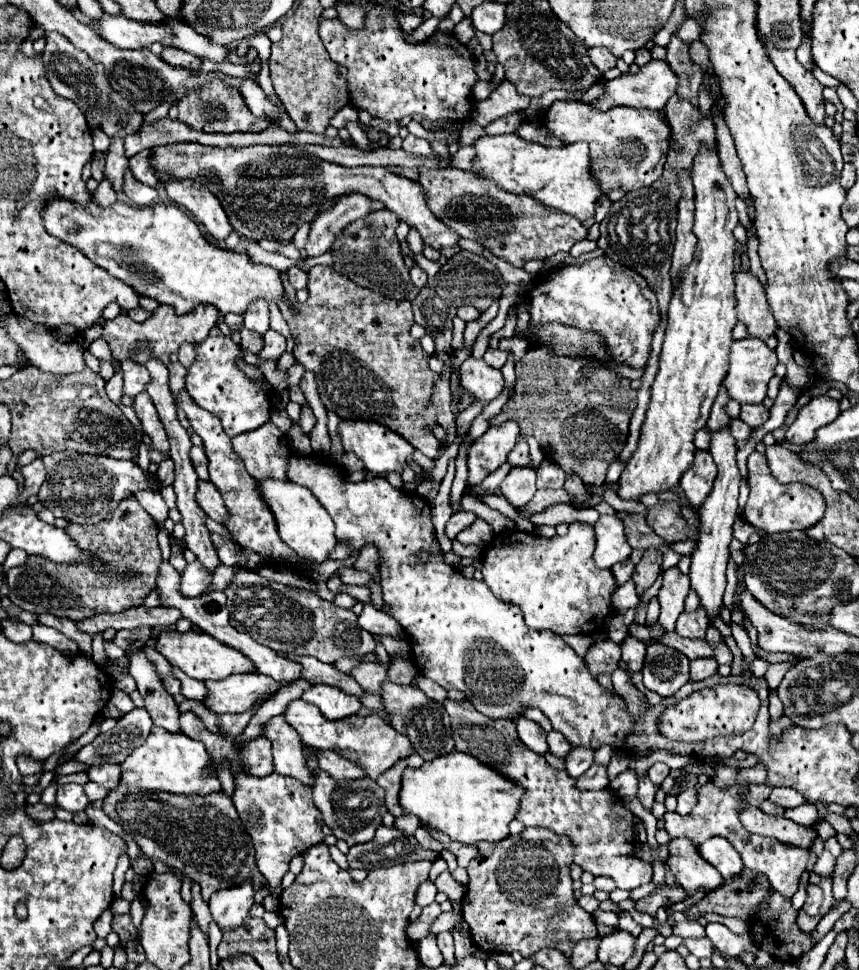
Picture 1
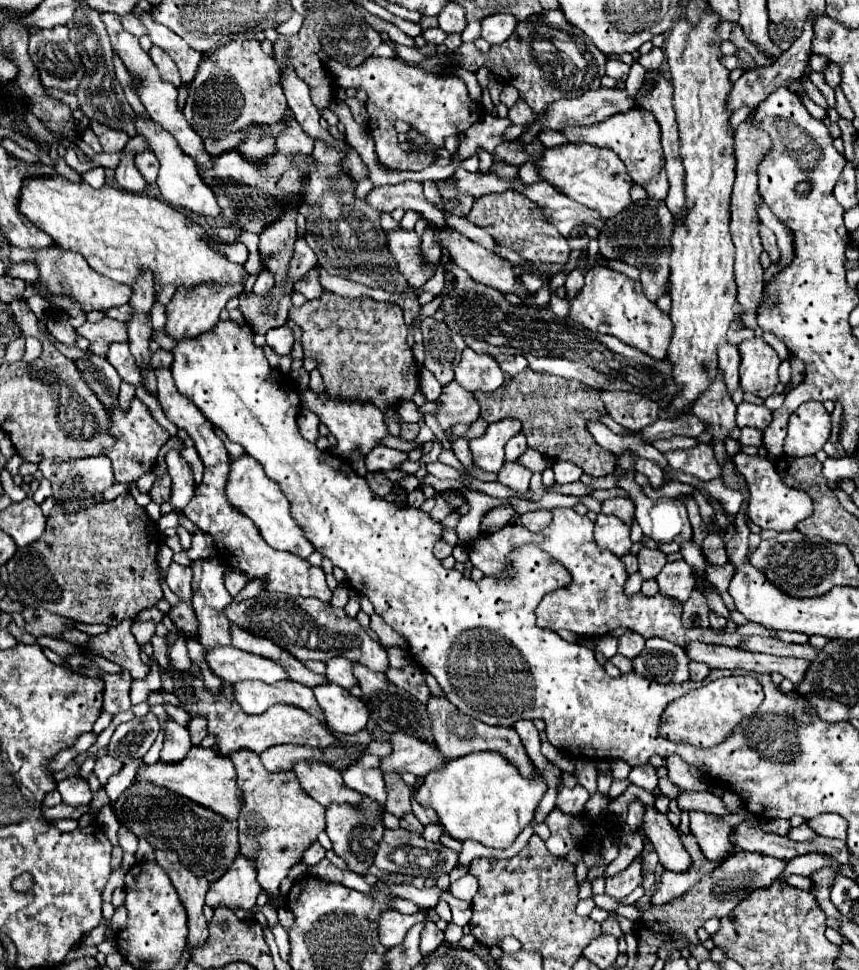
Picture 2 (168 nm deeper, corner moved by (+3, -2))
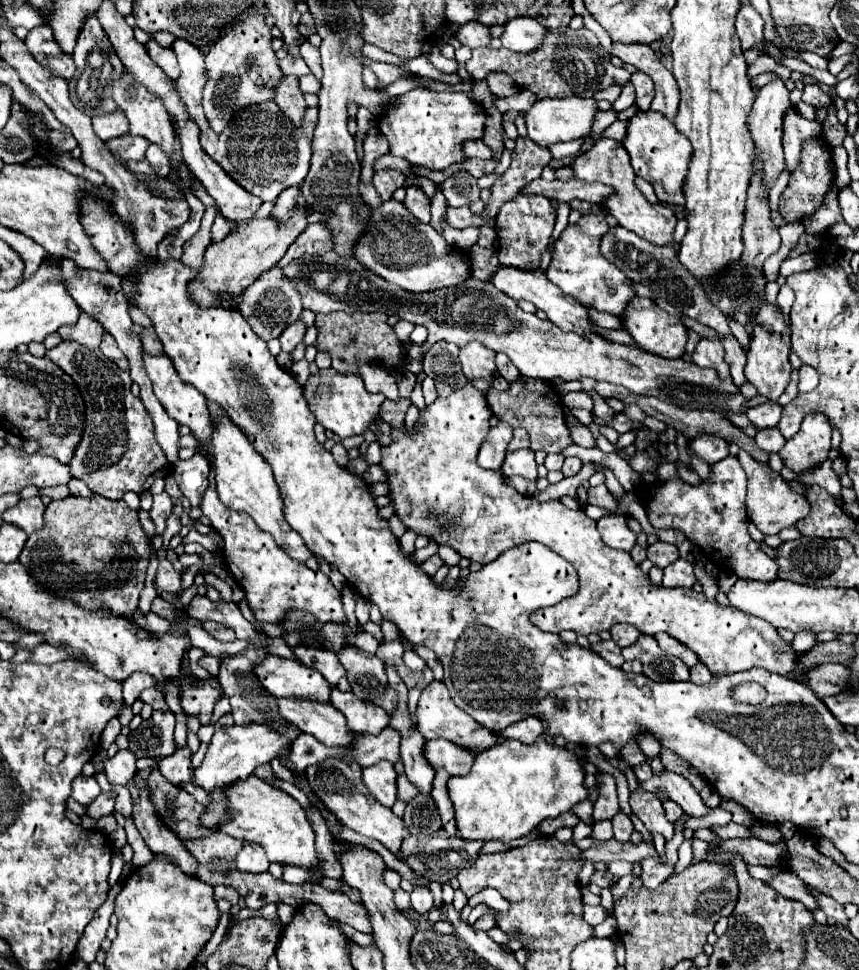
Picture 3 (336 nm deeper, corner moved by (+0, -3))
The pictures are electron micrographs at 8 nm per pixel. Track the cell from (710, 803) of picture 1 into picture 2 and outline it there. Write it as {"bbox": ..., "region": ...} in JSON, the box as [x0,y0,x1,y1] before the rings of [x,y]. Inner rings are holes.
{"bbox":[785,854,825,876],"region":[[[807,854],[807,856],[797,856],[793,860],[787,860],[785,874],[799,874],[799,876],[809,876],[817,868],[825,866],[825,856],[823,854]]]}

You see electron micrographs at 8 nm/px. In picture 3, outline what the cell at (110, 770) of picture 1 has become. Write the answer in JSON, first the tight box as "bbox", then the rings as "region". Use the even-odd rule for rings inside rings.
{"bbox":[104,751,136,785],"region":[[[118,751],[104,763],[104,773],[112,785],[126,785],[136,773],[136,757],[130,751]]]}

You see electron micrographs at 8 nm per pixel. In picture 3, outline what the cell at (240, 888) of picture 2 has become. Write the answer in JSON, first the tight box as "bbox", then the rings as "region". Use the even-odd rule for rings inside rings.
{"bbox":[236,843,270,873],"region":[[[244,843],[244,849],[236,857],[236,867],[240,873],[264,873],[270,867],[262,845],[258,843]]]}

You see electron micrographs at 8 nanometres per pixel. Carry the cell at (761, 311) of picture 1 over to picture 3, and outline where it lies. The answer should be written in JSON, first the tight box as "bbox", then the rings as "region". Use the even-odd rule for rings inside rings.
{"bbox":[748,79,790,189],"region":[[[776,79],[770,81],[768,85],[764,85],[754,101],[754,107],[750,111],[748,117],[748,133],[752,137],[754,143],[754,159],[756,159],[756,151],[760,151],[760,163],[764,163],[764,167],[760,171],[764,171],[764,187],[772,189],[776,179],[780,177],[780,173],[784,171],[784,155],[782,155],[782,117],[784,111],[790,107],[790,99],[788,99],[788,89],[784,85],[784,81]]]}

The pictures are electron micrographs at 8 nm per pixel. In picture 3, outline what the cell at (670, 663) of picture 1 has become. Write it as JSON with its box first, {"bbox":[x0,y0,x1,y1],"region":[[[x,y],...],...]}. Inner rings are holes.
{"bbox":[622,635,688,681],"region":[[[640,635],[636,645],[622,649],[624,659],[638,659],[644,665],[644,675],[654,681],[688,681],[688,667],[678,657],[668,655],[654,637]]]}

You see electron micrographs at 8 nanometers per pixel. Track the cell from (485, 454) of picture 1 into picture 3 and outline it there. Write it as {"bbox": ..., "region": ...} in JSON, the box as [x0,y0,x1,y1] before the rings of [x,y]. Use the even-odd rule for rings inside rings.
{"bbox":[478,421,512,471],"region":[[[500,421],[486,435],[486,439],[478,451],[478,465],[484,469],[498,471],[506,457],[506,447],[510,441],[512,441],[512,427],[508,427],[508,423],[504,423],[504,421]]]}

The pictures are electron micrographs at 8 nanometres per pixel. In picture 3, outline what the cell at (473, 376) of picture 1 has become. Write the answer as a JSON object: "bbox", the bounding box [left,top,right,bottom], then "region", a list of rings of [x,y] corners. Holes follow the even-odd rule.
{"bbox":[460,341,508,391],"region":[[[476,341],[462,347],[460,349],[460,363],[462,363],[462,371],[464,371],[466,379],[468,381],[486,379],[498,391],[508,389],[508,381],[504,381],[496,375],[494,355],[496,355],[494,351],[488,351],[488,347],[484,347],[482,343],[476,343]]]}

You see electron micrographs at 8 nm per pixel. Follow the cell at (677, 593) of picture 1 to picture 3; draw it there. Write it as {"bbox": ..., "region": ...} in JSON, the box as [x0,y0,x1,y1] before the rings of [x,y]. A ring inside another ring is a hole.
{"bbox":[662,559,696,589],"region":[[[678,559],[672,565],[668,565],[664,569],[664,579],[662,585],[664,587],[680,587],[680,589],[692,589],[692,585],[696,583],[696,575],[694,575],[694,565],[692,561],[686,559]]]}

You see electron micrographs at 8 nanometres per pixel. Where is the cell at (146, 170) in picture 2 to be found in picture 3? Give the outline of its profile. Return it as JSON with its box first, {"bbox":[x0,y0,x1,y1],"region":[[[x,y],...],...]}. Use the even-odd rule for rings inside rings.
{"bbox":[146,145,170,177],"region":[[[150,145],[146,151],[146,161],[150,163],[150,167],[158,173],[158,177],[168,177],[170,173],[170,165],[168,165],[168,157],[160,151],[160,147]]]}

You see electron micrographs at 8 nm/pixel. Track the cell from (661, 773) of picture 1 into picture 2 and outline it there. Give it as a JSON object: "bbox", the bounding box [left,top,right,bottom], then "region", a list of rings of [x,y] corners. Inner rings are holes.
{"bbox":[629,764,657,792],"region":[[[651,764],[631,768],[629,780],[631,780],[635,786],[639,786],[639,788],[643,788],[643,790],[647,790],[647,792],[651,792],[651,790],[657,786],[657,774],[655,774],[655,768],[653,768]]]}

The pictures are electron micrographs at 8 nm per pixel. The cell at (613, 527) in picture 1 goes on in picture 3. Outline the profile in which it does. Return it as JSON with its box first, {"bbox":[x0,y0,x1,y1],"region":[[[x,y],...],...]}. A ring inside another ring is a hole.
{"bbox":[598,513,636,551],"region":[[[620,513],[604,515],[598,521],[598,531],[602,535],[602,541],[612,549],[632,551],[632,547],[636,545],[636,535],[630,531],[626,517]]]}

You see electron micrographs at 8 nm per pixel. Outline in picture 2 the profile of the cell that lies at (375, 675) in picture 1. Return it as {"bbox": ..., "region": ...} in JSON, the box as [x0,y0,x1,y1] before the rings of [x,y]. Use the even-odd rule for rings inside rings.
{"bbox":[325,658,357,688],"region":[[[331,658],[325,662],[327,670],[325,670],[325,678],[327,682],[339,684],[343,688],[351,688],[357,684],[357,680],[353,680],[353,672],[351,672],[351,662],[345,658]]]}

